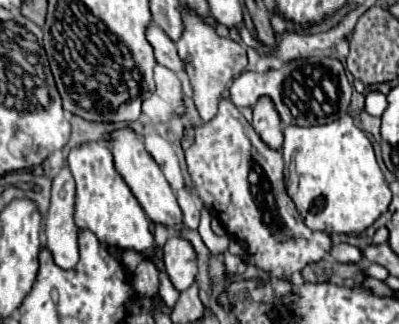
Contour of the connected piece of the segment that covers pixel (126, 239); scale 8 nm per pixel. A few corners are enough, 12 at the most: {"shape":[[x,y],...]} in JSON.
{"shape":[[103,143],[71,149],[75,223],[135,249],[159,271],[159,295],[178,292],[154,255],[149,217]]}

